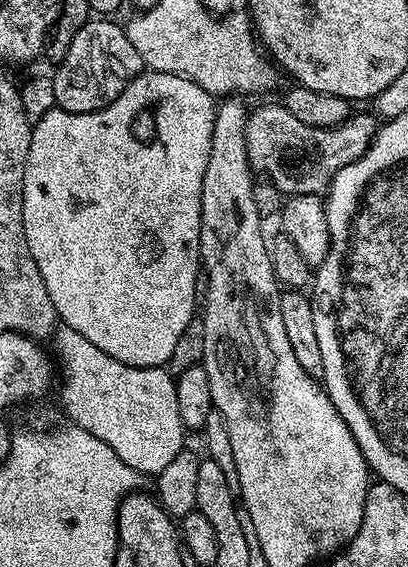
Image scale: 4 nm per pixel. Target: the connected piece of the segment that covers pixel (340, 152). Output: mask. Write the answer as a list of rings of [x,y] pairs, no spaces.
[[[279,102],[268,103],[249,114],[244,126],[248,163],[257,176],[268,179],[280,191],[281,196],[327,196],[332,178],[346,165],[358,161],[376,138],[377,116],[353,114],[337,127],[311,127],[298,121]]]

